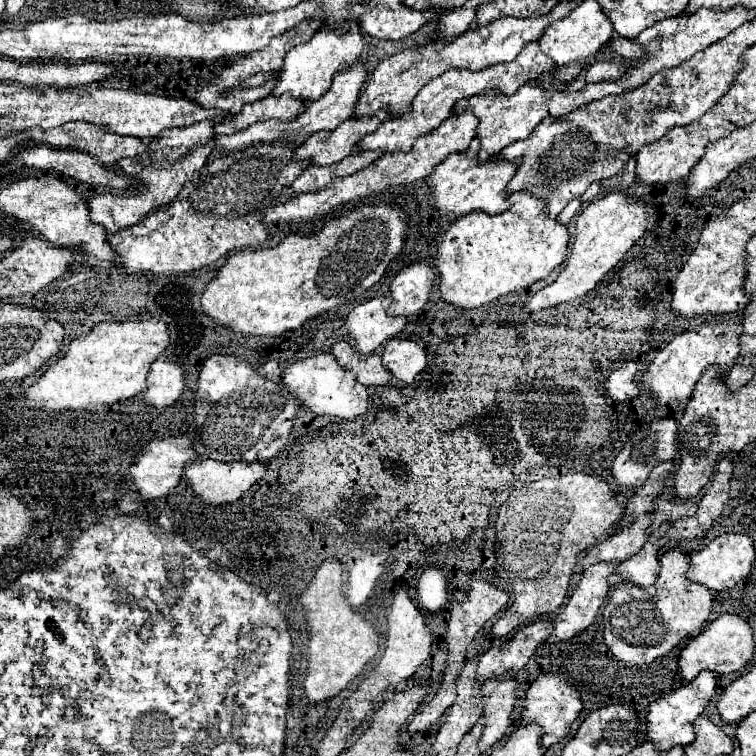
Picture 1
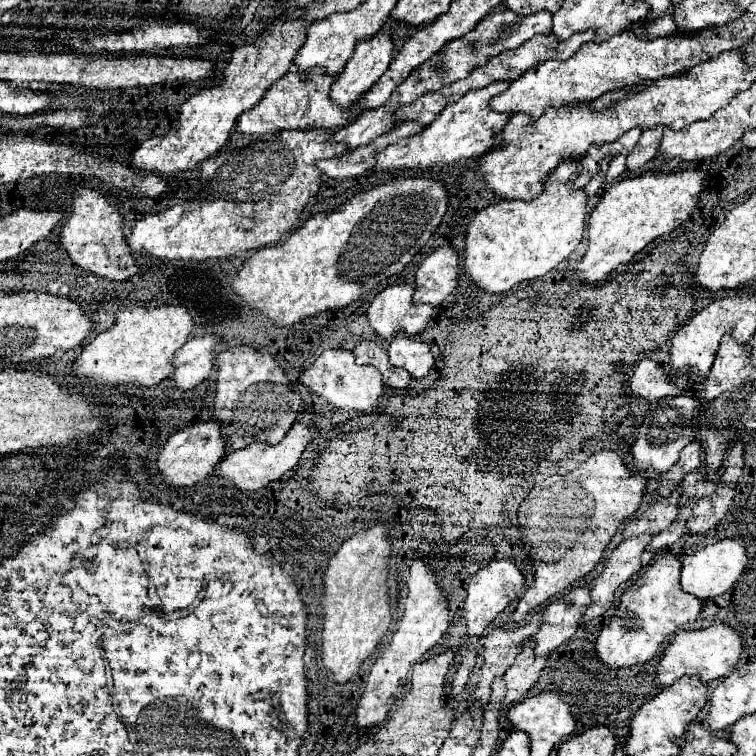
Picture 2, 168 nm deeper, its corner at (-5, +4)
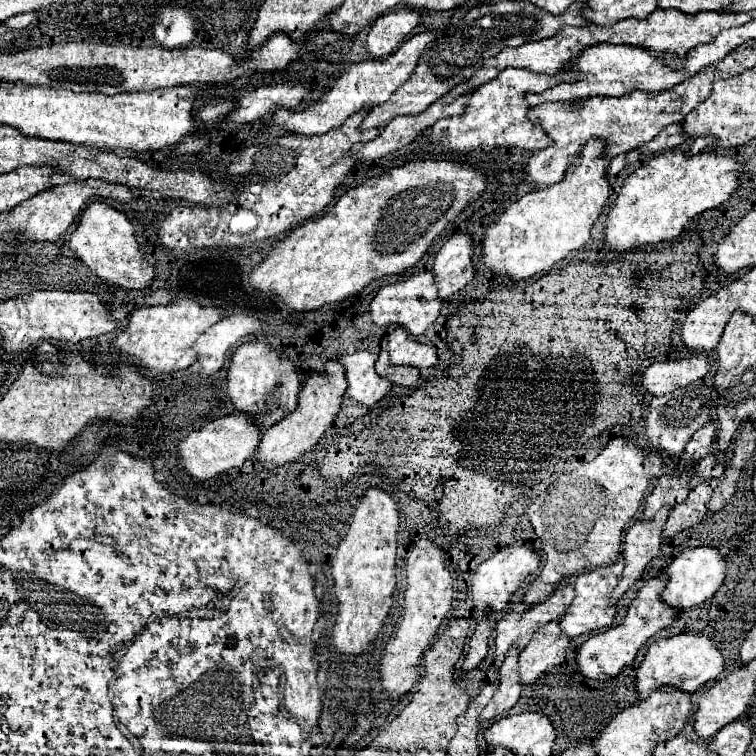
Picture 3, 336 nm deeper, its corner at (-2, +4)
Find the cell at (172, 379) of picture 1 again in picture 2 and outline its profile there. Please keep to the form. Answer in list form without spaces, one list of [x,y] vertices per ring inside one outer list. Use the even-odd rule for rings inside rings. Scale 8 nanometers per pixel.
[[[214,336],[190,338],[172,358],[174,384],[178,390],[186,392],[194,388],[212,372],[212,350],[216,346]]]

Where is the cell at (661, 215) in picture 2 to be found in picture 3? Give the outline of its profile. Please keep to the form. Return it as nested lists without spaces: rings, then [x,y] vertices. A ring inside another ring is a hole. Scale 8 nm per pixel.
[[[669,150],[655,156],[649,164],[635,170],[617,196],[605,228],[605,244],[613,250],[629,250],[643,244],[657,244],[661,240],[673,240],[681,234],[683,226],[697,214],[717,208],[739,188],[741,164],[733,156],[721,156],[715,152],[685,154]]]

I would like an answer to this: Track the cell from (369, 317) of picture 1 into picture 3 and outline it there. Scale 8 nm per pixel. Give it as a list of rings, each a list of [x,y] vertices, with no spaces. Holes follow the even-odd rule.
[[[421,272],[417,276],[411,276],[407,282],[397,282],[383,286],[377,296],[373,298],[369,312],[371,318],[377,326],[387,326],[387,324],[397,324],[403,326],[409,334],[419,336],[423,334],[439,316],[443,306],[443,300],[437,294],[437,286],[433,280],[433,272]]]

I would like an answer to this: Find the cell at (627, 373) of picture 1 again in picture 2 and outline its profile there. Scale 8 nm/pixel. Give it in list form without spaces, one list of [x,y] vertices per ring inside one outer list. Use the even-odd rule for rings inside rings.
[[[642,360],[628,382],[630,392],[648,402],[656,402],[664,396],[678,396],[688,382],[686,374],[668,374],[654,360]]]

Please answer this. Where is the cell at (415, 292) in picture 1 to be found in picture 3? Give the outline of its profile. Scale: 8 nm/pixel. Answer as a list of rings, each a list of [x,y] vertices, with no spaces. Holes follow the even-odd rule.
[[[453,234],[439,250],[433,266],[435,284],[441,292],[457,292],[475,278],[473,238],[469,234]]]

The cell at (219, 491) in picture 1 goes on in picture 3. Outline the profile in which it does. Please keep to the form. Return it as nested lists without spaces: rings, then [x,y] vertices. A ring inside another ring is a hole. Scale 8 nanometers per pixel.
[[[331,358],[325,362],[323,370],[319,374],[313,374],[305,380],[303,390],[299,394],[299,406],[289,412],[279,424],[271,426],[263,438],[257,454],[261,454],[261,462],[267,464],[289,464],[289,460],[297,460],[301,454],[309,452],[319,438],[323,436],[325,428],[333,422],[335,414],[341,408],[341,398],[347,390],[347,380],[345,380],[345,368],[337,358]]]

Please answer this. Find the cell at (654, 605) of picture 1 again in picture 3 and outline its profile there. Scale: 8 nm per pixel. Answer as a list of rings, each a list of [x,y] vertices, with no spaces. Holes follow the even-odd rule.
[[[657,576],[657,578],[651,578],[643,584],[643,588],[639,590],[637,598],[631,602],[629,610],[627,610],[627,616],[625,620],[615,626],[615,628],[609,628],[607,632],[601,632],[601,634],[595,634],[591,636],[577,652],[575,656],[575,662],[577,662],[577,670],[579,674],[583,674],[585,678],[593,678],[593,680],[605,680],[605,678],[613,678],[617,676],[625,666],[631,666],[639,648],[661,628],[667,628],[673,624],[673,620],[679,616],[677,610],[669,608],[665,602],[659,600],[659,594],[661,590],[665,588],[665,576]]]

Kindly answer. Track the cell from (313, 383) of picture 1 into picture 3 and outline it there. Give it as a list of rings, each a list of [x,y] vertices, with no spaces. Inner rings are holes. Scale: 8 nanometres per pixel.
[[[355,352],[355,354],[343,354],[341,364],[347,370],[347,396],[355,398],[363,406],[373,406],[381,398],[385,398],[391,390],[391,382],[377,376],[375,362],[377,354],[373,352]]]

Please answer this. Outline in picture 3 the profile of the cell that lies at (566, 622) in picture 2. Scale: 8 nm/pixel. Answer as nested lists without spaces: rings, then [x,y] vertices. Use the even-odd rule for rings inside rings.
[[[619,558],[615,564],[609,564],[609,566],[599,566],[595,570],[589,570],[581,576],[577,576],[575,580],[575,600],[573,604],[569,606],[569,610],[559,618],[561,622],[561,630],[565,636],[569,638],[575,638],[575,636],[581,636],[585,632],[591,632],[591,630],[599,630],[599,628],[607,628],[615,622],[617,618],[617,602],[611,602],[611,594],[613,594],[613,588],[617,586],[619,582],[619,576],[625,568],[625,560]]]

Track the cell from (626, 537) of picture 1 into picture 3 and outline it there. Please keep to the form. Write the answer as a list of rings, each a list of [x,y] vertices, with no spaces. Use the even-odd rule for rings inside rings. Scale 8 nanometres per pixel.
[[[686,468],[680,474],[675,476],[674,470],[661,476],[653,488],[653,492],[647,496],[647,506],[645,506],[645,514],[643,518],[653,518],[653,514],[663,506],[663,504],[679,504],[686,500],[690,488],[690,480],[692,476],[692,468]]]

